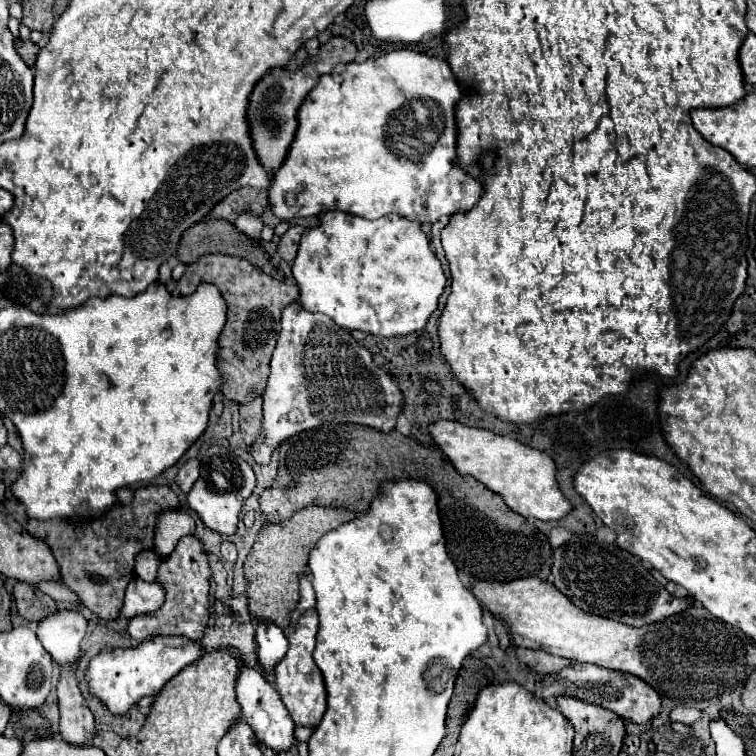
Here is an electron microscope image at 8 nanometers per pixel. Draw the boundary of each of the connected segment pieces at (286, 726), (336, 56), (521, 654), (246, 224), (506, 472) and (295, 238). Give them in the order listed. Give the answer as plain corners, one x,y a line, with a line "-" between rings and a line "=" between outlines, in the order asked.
242,667
236,683
236,695
238,703
242,705
242,719
250,725
256,739
270,747
272,751
288,751
294,745
294,721
290,719
284,703
280,701
278,691
254,669
254,667
=
332,37
326,45
320,47
320,53
316,57
310,57
300,69
286,71
286,69
272,69
264,79
258,81
258,85
252,91
250,107
248,107
248,121
252,127
252,139
254,149
268,173
272,169
278,169
284,161
284,155
294,139
294,131
298,127
296,113
302,103
302,99
308,95
308,91
318,83
320,75
328,73
328,65
338,63
350,63
356,57
356,45
346,37
=
516,649
516,657
518,657
518,661
526,663
532,671
560,671
560,669
572,665
570,659
554,657
550,653
534,651
534,649
=
242,213
238,219
236,219
236,227
238,231
242,231
244,235
260,241
260,231
262,231
262,219
256,217
254,213
=
440,419
436,423
430,423
428,433
460,475
470,475
490,491
498,493
514,513
540,521
558,521
570,511
570,503
558,491
558,483
554,481
554,461
550,459
550,455
526,447
510,437
502,437
486,429
468,427
456,421
=
292,225
292,227
282,235
282,239
280,239
280,249
278,249
280,259
284,259
284,261
288,261
288,263
292,263
292,261
296,259
302,233
304,233
304,227

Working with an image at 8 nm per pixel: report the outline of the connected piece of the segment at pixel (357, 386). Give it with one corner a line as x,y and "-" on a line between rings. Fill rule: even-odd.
292,303
282,313
282,331
272,353
268,385
262,397
264,397
262,433
250,445
252,457
258,465
268,465
274,449
290,435
296,435
304,429
314,429
324,423
360,423
388,433
394,429
402,405
402,393
398,385
394,383
394,379
390,379
390,375
386,375
386,371
378,371
378,367
374,367
372,355
370,351
364,351
362,343
354,341
352,335
346,329
338,327
328,315
306,311
298,303

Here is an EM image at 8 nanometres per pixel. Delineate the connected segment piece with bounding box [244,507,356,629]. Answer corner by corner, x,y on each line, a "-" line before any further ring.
306,507
282,523
264,525
256,535
250,555
244,561
250,613
258,619
270,619
278,623
282,629
286,629
290,625
290,615
296,609
300,599
298,583
308,569
308,555
312,547
322,535
340,527
342,523
352,521
354,517
356,515
348,509

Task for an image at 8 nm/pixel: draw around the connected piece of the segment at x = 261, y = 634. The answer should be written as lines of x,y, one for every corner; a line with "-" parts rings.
260,621
256,627
256,639
260,643
258,651
258,661
260,665
268,671
274,673
274,665
286,655
288,651
288,641
284,631
268,621

